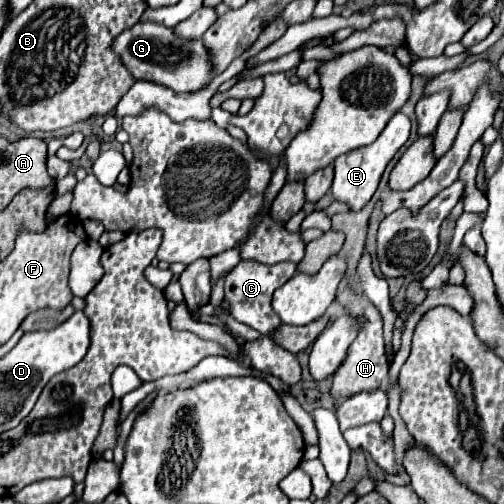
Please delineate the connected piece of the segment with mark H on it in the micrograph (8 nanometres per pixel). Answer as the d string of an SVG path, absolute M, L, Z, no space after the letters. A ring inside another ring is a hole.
M342 290L342 292L338 292L336 300L346 308L346 312L352 312L354 316L364 314L366 326L360 330L358 338L348 348L348 356L344 358L344 364L332 374L330 394L334 398L350 398L352 394L358 394L358 392L374 392L376 388L382 386L382 382L388 376L388 362L384 356L384 338L382 338L382 316L378 314L378 310L370 304L370 300L362 292L356 294L352 290Z

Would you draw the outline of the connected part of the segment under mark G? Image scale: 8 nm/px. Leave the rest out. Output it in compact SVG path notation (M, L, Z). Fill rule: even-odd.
M138 22L132 28L120 32L120 36L116 36L116 42L112 42L112 52L120 56L120 60L134 78L164 84L174 92L194 92L206 86L212 78L208 54L202 46L202 40L182 40L174 36L172 28L166 28L156 22Z

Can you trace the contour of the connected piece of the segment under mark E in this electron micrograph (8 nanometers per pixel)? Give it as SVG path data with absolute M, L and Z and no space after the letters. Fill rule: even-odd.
M398 112L390 118L382 134L368 146L356 148L348 154L342 154L334 160L334 182L332 182L332 196L336 202L348 204L350 212L358 212L364 208L364 204L372 198L372 194L378 188L378 180L386 168L386 164L392 160L392 156L398 152L398 148L408 140L410 134L410 120Z

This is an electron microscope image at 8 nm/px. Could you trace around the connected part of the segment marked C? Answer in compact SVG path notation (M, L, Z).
M242 260L224 278L224 300L230 306L230 314L238 322L248 324L254 330L258 330L260 334L268 336L274 328L280 326L280 318L276 316L276 312L270 306L272 292L276 288L280 288L282 284L286 284L294 276L294 272L296 272L296 264L292 264L292 262L280 262L274 266L268 266L268 264L260 264L256 260Z

